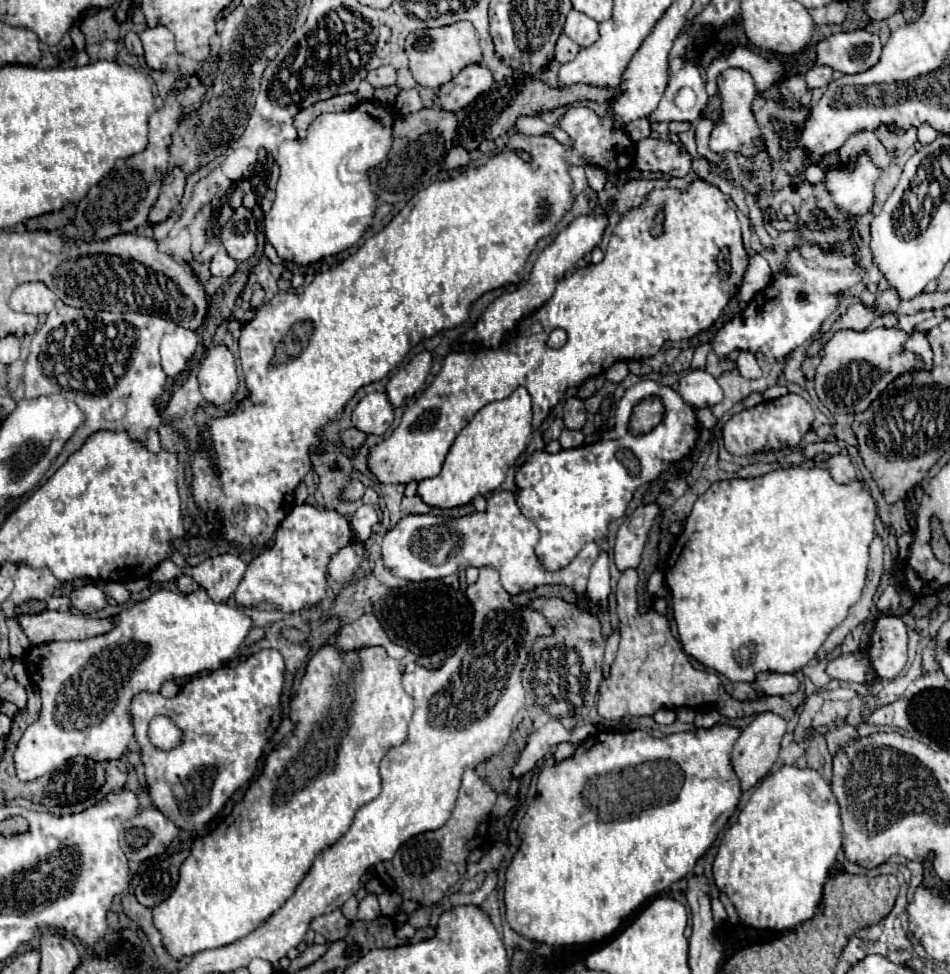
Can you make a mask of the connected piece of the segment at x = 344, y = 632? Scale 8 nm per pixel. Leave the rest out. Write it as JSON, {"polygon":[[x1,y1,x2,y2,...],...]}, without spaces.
{"polygon":[[366,613,362,617,358,617,356,621,344,625,336,637,336,651,338,653,348,653,348,651,358,651,364,647,384,647,386,653,390,657,404,657,406,649,402,649,400,645,394,645,384,629,378,625,378,619,374,617,374,613]]}

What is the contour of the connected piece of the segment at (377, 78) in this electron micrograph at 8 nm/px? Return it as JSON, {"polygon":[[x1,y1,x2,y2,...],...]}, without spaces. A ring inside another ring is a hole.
{"polygon":[[382,65,374,71,370,71,366,81,370,81,374,87,388,87,388,85,396,83,396,77,398,77,398,71,392,65]]}

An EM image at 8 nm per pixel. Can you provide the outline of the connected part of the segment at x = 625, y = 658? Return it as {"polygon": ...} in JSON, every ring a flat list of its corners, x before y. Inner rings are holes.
{"polygon":[[628,569,622,573,616,589,622,639,610,675,600,683,598,713,604,719,654,715,658,709,674,709,674,707,680,709,680,707,700,707,700,705,714,705,718,713,728,719,748,717,748,715,768,713,768,711,784,717,786,721,790,721,796,715,796,709,782,697,762,695,748,701,736,701,726,693,716,673,708,675,706,671,694,669,690,665,688,655,682,651,682,645,676,643,676,639,672,637,668,617,656,613,654,609,640,613,636,585,638,585,638,571]]}

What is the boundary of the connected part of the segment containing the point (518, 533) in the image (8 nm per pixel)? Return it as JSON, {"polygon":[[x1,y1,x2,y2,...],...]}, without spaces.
{"polygon":[[496,491,488,497,488,507,484,513,474,513,460,519,444,519,434,515,408,515,400,519,398,525,384,537,382,561,384,569,396,577,428,579,442,579,458,571,458,567,466,569,468,565,492,565,498,569,502,587,510,595,518,595,540,585,566,585,576,595,584,597,588,573,600,555,600,547,592,541,566,569,558,573,546,573,540,569,538,559,534,555,534,545,538,543,538,539,538,527,520,511,516,503,516,493]]}

